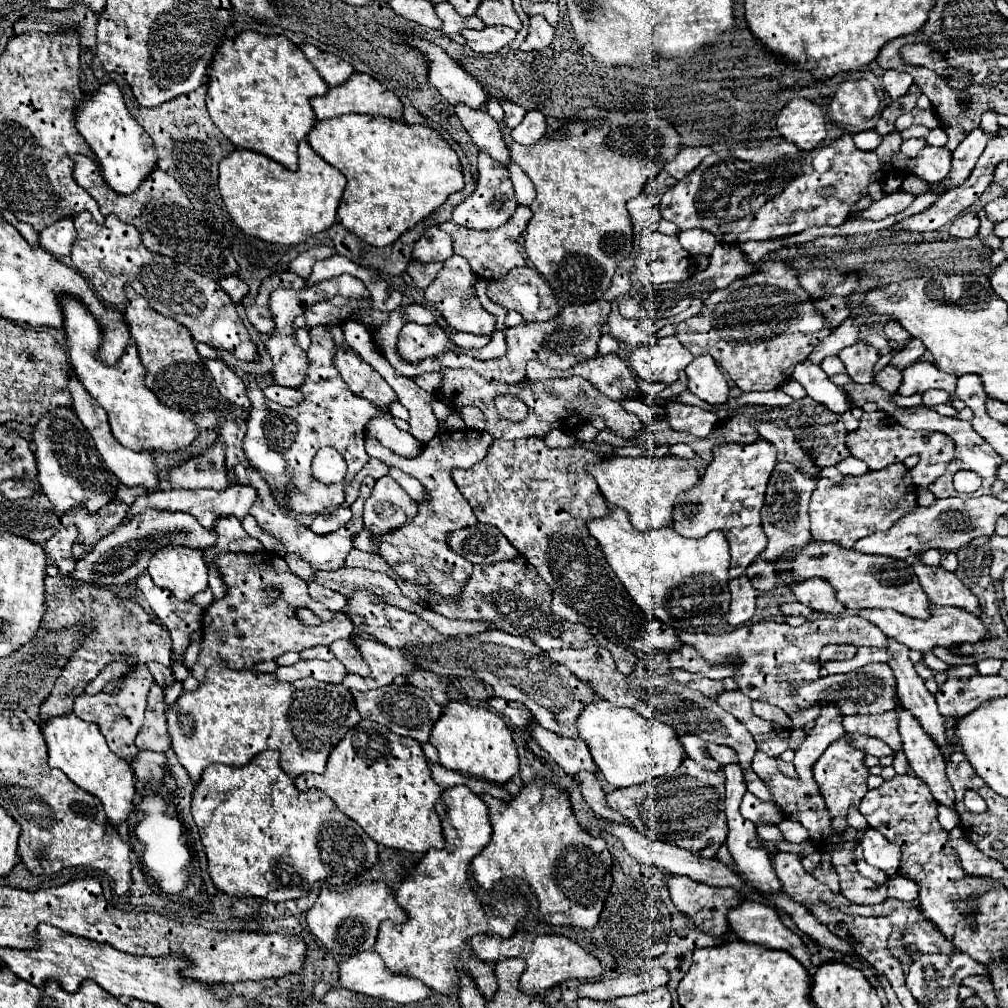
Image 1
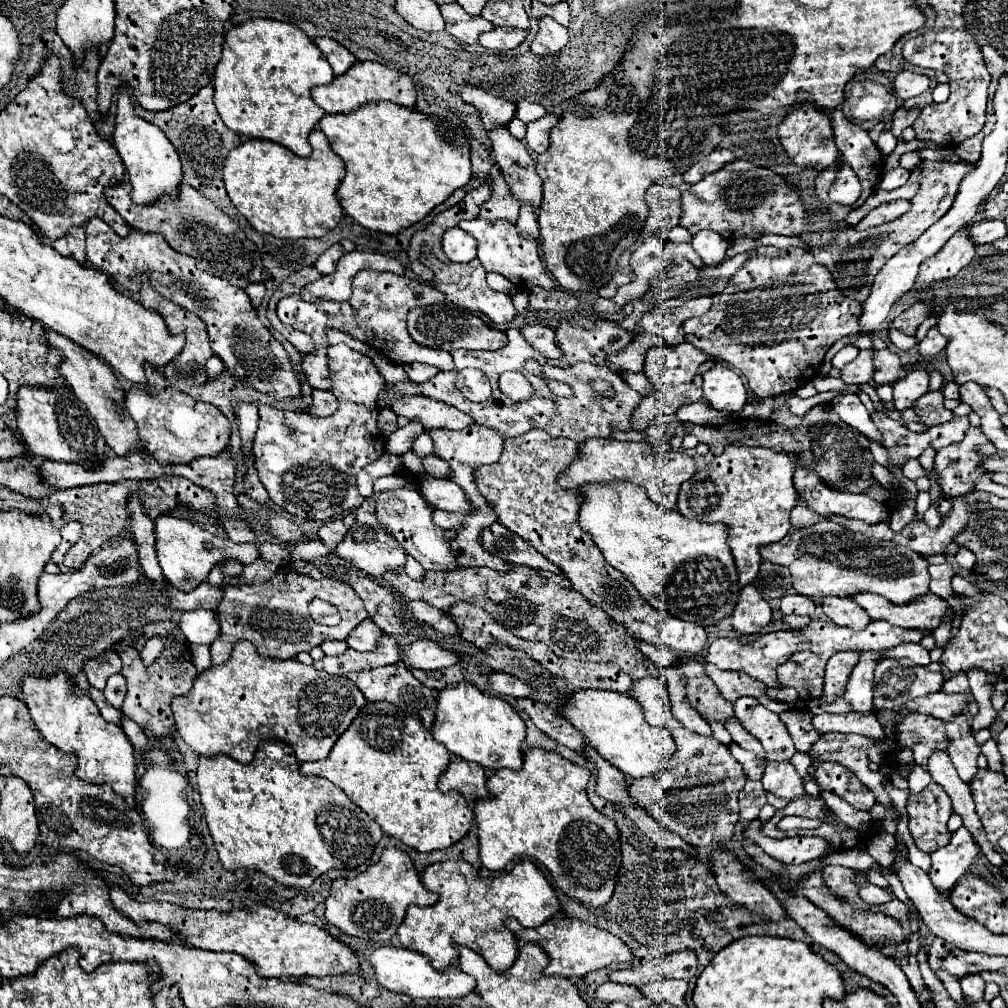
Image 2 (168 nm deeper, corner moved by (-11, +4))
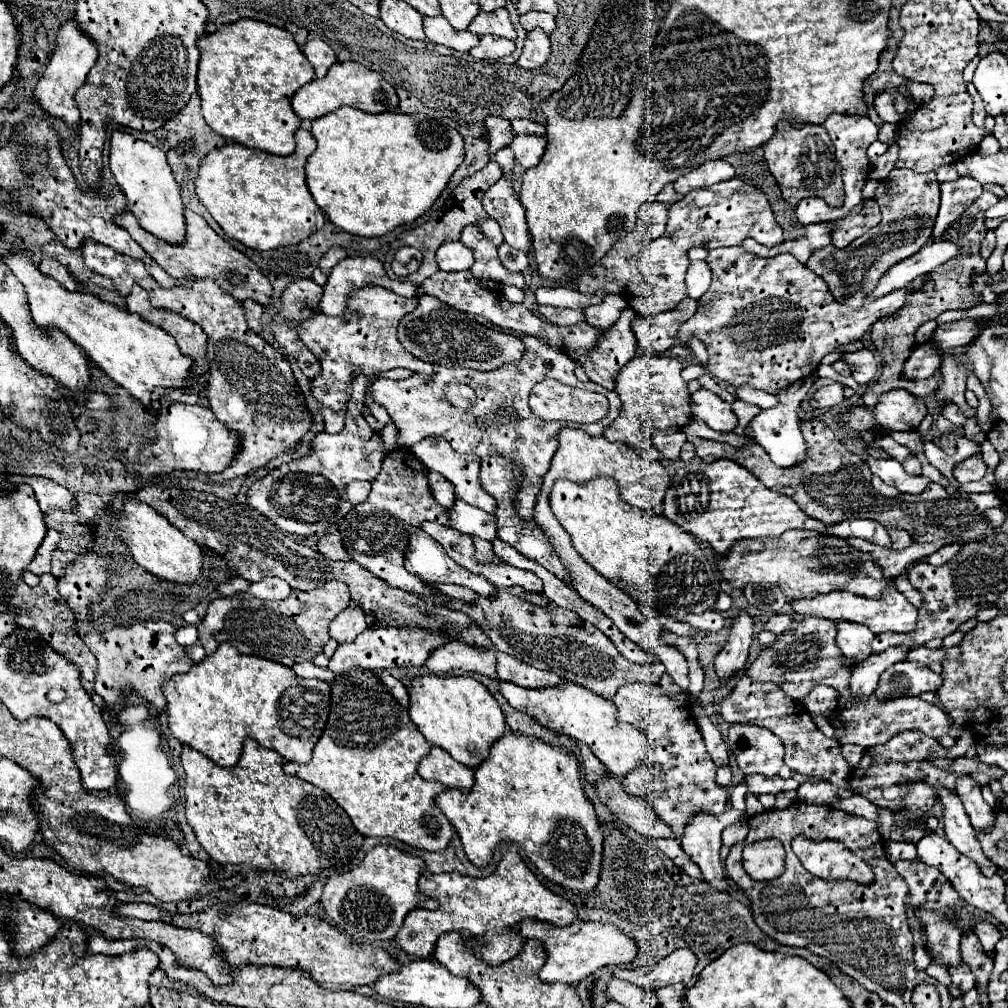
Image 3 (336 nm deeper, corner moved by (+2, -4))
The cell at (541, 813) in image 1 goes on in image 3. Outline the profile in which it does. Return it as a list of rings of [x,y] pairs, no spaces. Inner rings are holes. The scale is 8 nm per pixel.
[[[506,733],[492,745],[484,765],[476,769],[476,783],[472,791],[462,793],[458,789],[446,789],[436,797],[436,803],[448,817],[448,821],[456,827],[464,851],[476,867],[486,867],[500,843],[514,843],[526,853],[526,859],[532,861],[546,879],[564,889],[570,889],[576,895],[590,893],[600,881],[604,835],[594,807],[582,791],[578,763],[564,749],[522,735]]]

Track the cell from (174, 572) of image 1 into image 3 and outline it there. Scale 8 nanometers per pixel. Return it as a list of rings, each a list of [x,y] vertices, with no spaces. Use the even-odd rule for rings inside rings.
[[[126,501],[124,513],[120,517],[110,517],[112,527],[116,529],[118,537],[128,545],[134,561],[144,567],[154,577],[160,577],[164,581],[192,585],[200,577],[202,571],[202,547],[188,539],[182,531],[172,527],[160,513],[156,513],[152,507],[140,503],[140,501]]]

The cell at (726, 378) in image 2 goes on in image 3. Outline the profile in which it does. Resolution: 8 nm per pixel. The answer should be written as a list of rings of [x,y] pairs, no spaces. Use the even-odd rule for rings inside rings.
[[[704,387],[692,395],[692,415],[714,431],[732,431],[738,423],[730,403]]]

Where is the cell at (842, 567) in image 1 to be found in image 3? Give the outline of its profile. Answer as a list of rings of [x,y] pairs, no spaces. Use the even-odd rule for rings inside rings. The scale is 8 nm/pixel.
[[[786,531],[782,537],[770,541],[740,541],[728,551],[728,555],[718,557],[718,569],[722,571],[722,577],[730,581],[736,589],[742,589],[746,583],[776,583],[788,601],[810,599],[830,591],[848,591],[854,595],[876,599],[884,589],[894,585],[894,581],[888,581],[888,577],[880,573],[880,565],[872,561],[872,553],[852,549],[846,539],[812,531]]]

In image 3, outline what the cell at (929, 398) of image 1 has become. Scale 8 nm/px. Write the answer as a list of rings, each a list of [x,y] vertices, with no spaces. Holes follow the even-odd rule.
[[[946,403],[946,405],[942,405],[942,411],[940,411],[952,425],[964,425],[964,421],[966,421],[966,417],[962,415],[962,411],[958,409],[958,405],[954,405],[954,403]]]

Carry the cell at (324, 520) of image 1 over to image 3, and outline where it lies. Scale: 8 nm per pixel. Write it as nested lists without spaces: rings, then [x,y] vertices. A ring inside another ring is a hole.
[[[338,531],[320,537],[316,545],[318,545],[318,551],[322,555],[326,555],[328,559],[348,559],[348,553],[342,547],[342,539],[340,539]]]

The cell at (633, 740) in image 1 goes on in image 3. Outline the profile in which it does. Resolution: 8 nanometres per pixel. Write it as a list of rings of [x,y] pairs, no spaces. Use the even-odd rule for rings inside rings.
[[[498,681],[498,689],[504,699],[518,711],[534,717],[542,727],[548,727],[556,733],[564,733],[576,741],[582,741],[590,747],[590,751],[604,763],[606,771],[612,777],[624,777],[632,769],[644,763],[644,757],[652,753],[652,745],[648,745],[648,737],[644,737],[638,729],[628,723],[620,723],[616,719],[616,705],[586,687],[568,683],[556,689],[524,689],[508,681]]]

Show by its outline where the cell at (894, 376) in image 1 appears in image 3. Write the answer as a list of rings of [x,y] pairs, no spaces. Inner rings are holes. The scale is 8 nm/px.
[[[862,349],[862,351],[856,351],[856,353],[846,353],[842,359],[850,365],[852,377],[854,377],[860,385],[870,385],[870,383],[876,379],[878,363],[876,363],[872,351]]]

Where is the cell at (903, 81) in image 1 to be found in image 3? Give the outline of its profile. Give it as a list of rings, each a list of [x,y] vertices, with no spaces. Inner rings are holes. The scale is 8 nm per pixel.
[[[888,91],[880,93],[874,99],[874,109],[882,117],[882,121],[888,121],[888,123],[898,123],[900,121],[900,115],[894,109],[894,95],[888,93]]]

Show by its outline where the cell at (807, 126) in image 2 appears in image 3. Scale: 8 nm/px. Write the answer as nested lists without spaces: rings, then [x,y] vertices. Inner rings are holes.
[[[778,121],[776,133],[764,143],[764,157],[788,203],[796,205],[810,195],[822,197],[830,207],[840,207],[844,203],[840,165],[834,157],[834,145],[822,125],[792,127],[788,121]]]

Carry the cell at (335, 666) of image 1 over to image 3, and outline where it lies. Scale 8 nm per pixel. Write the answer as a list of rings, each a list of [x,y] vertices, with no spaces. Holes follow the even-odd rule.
[[[366,629],[354,643],[346,643],[346,649],[336,649],[330,657],[328,669],[334,673],[344,673],[348,669],[394,669],[394,667],[410,667],[422,665],[432,649],[444,645],[448,641],[446,635],[428,633],[424,629]]]

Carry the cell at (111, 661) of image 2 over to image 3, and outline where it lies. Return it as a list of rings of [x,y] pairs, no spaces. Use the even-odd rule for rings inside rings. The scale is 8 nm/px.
[[[46,573],[40,577],[40,585],[30,587],[22,579],[16,585],[16,593],[12,597],[14,607],[24,607],[30,613],[24,613],[16,623],[18,626],[28,630],[34,630],[45,641],[47,641],[62,657],[76,663],[80,669],[80,681],[86,693],[94,691],[94,679],[96,679],[96,657],[92,657],[92,651],[84,645],[84,641],[74,633],[74,615],[72,609],[68,609],[68,603],[60,597],[58,591],[58,579],[52,573]]]

